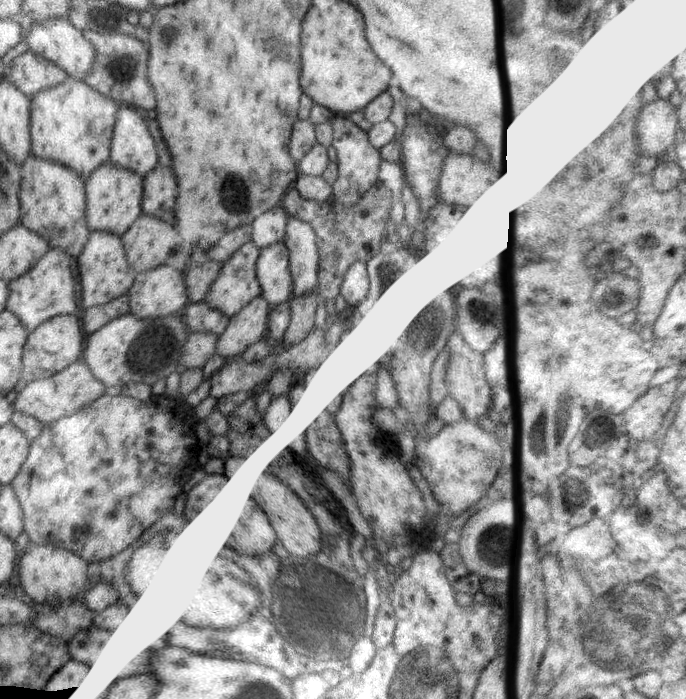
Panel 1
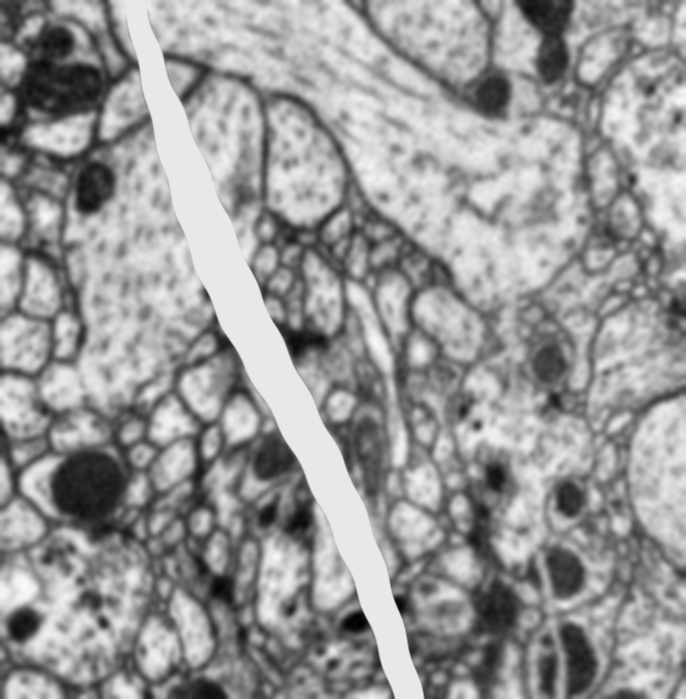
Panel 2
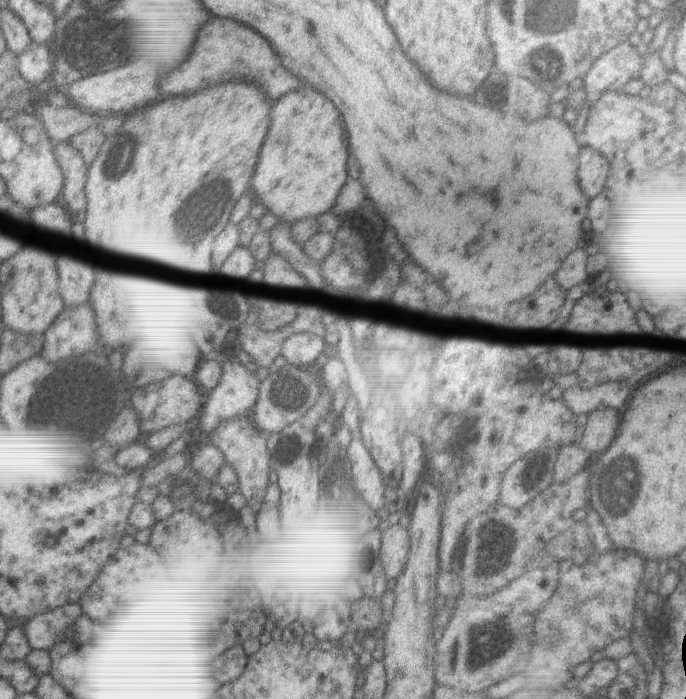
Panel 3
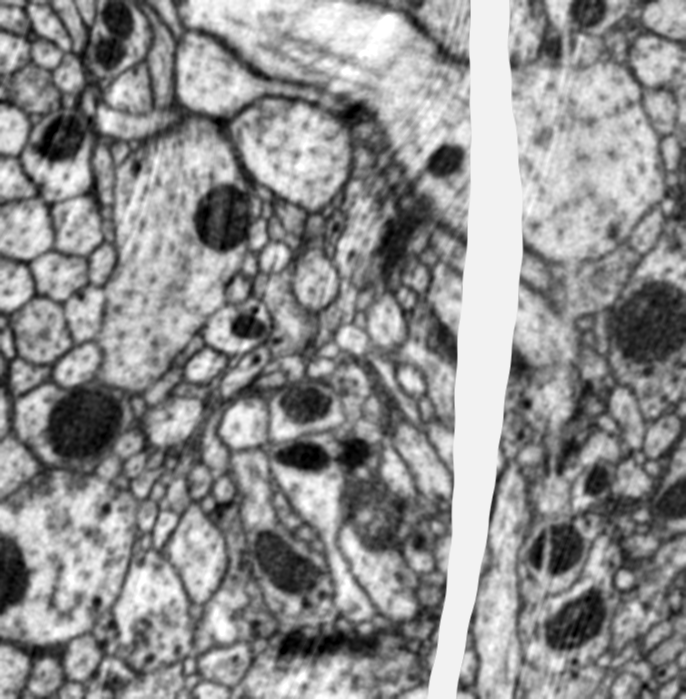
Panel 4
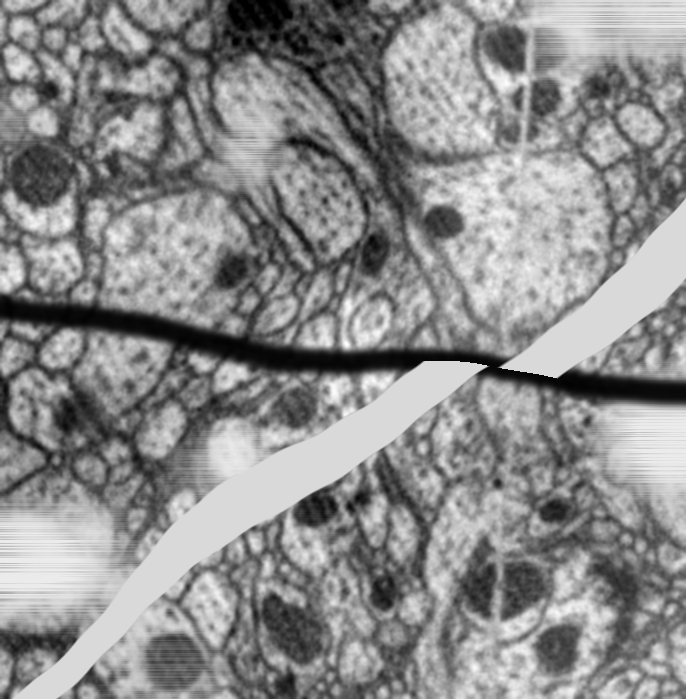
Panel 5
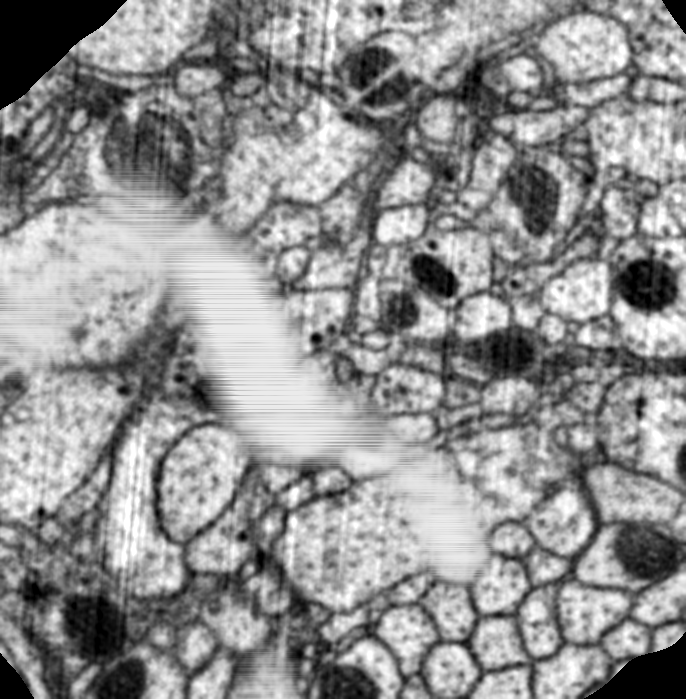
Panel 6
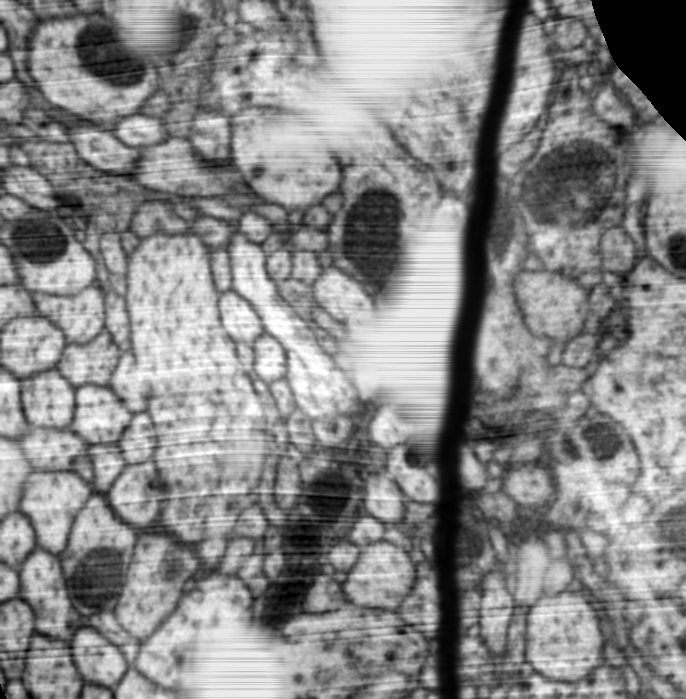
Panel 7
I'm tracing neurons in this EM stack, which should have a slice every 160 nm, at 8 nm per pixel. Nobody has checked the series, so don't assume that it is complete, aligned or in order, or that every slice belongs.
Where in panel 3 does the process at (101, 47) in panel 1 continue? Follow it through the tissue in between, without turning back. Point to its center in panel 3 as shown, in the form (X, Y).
(72, 195)

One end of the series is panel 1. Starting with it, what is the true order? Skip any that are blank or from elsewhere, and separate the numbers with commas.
1, 2, 3, 4, 5, 6, 7

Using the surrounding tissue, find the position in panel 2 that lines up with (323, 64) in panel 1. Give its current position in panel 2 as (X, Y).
(285, 162)

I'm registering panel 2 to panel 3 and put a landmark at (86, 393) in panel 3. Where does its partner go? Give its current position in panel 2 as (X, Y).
(99, 476)

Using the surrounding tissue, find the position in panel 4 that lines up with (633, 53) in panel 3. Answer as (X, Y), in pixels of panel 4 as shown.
(679, 3)

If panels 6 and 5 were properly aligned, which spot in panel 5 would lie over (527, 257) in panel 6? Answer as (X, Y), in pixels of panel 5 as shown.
(275, 593)

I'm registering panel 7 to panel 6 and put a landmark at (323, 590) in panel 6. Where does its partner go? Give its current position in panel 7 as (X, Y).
(137, 243)

